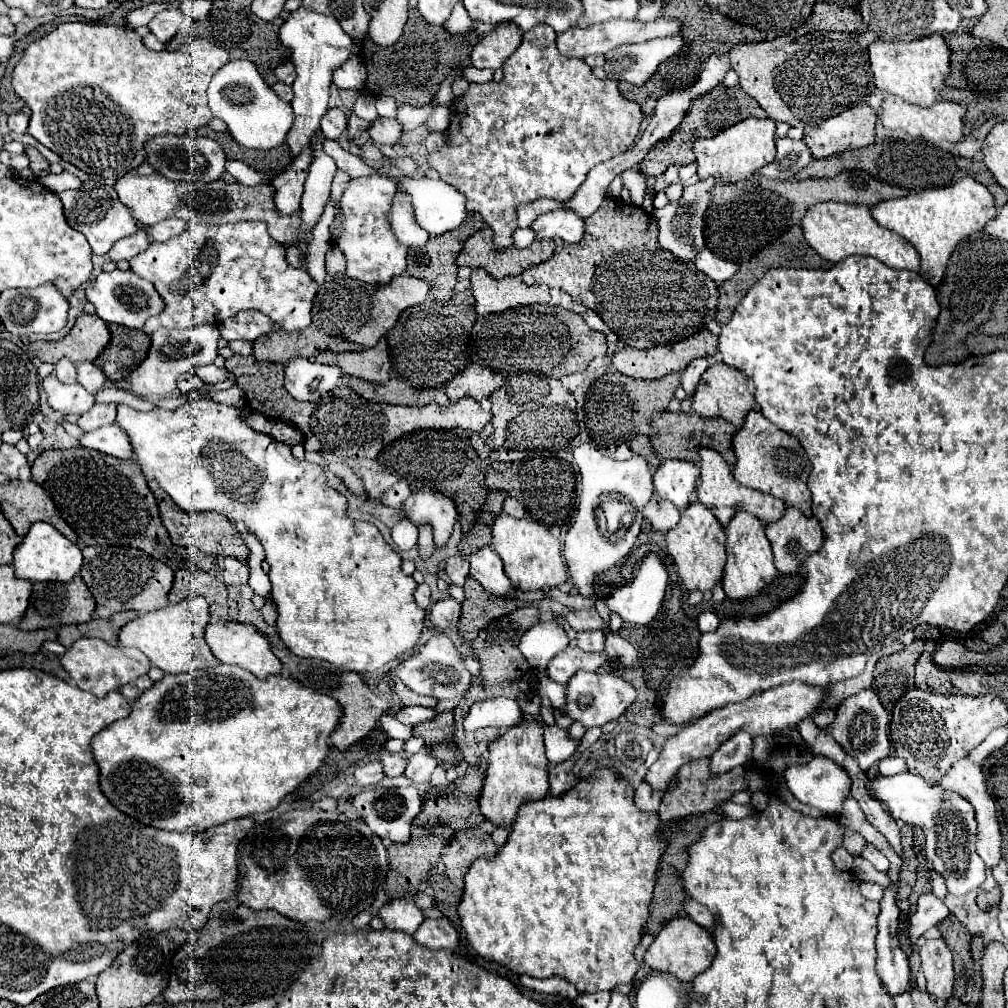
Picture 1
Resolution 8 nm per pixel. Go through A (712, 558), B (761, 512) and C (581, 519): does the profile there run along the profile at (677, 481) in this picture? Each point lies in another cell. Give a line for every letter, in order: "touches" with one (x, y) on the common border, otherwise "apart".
A: touches (688, 504)
B: touches (697, 481)
C: touches (652, 482)

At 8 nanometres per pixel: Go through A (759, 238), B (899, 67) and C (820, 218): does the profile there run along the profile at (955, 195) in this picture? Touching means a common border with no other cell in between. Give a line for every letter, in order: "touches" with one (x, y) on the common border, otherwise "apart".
A: touches (889, 199)
B: apart
C: touches (898, 235)

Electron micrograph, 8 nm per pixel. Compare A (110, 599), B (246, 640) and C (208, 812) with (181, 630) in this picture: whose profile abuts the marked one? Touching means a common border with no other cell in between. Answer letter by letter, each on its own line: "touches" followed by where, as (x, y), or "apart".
A: touches (152, 611)
B: touches (208, 645)
C: touches (192, 670)

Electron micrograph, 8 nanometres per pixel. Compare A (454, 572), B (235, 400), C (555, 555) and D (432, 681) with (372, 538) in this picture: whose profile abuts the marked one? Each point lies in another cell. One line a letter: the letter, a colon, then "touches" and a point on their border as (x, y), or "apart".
A: apart
B: touches (223, 403)
C: apart
D: touches (399, 661)

